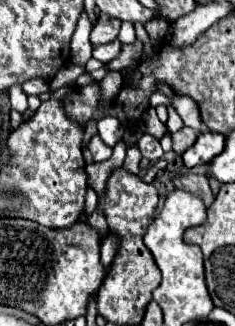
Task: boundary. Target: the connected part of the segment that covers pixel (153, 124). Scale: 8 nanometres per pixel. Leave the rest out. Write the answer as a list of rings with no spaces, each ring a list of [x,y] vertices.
[[[150,108],[148,110],[148,114],[144,114],[144,120],[142,120],[142,126],[144,126],[144,130],[148,132],[148,134],[152,134],[154,138],[162,138],[168,130],[164,128],[164,124],[158,120],[158,116],[156,116],[156,110],[154,108]]]

